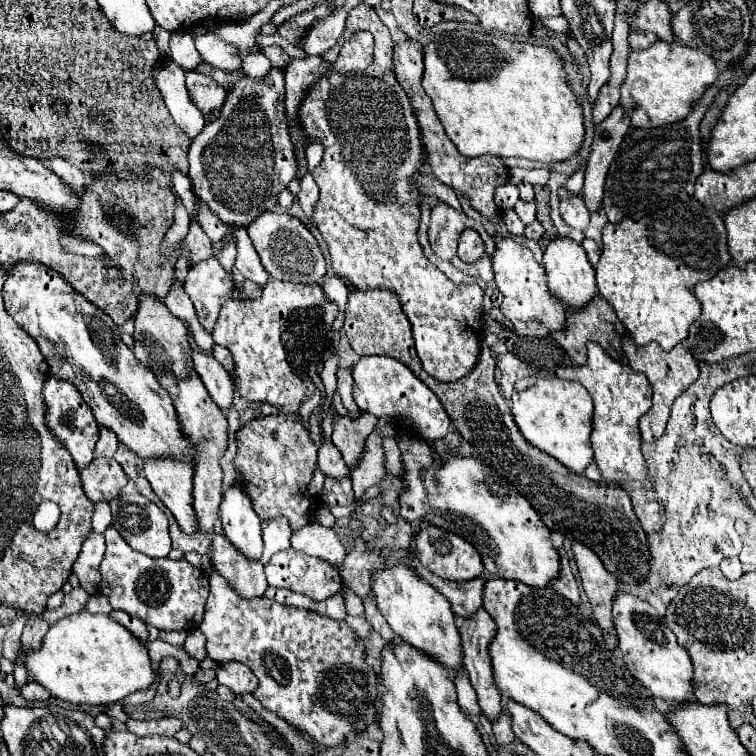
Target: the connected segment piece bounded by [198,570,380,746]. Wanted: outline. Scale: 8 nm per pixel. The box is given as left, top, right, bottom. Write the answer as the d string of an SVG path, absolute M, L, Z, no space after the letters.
M214 570L210 574L210 596L204 620L198 628L206 638L206 652L214 662L224 664L234 660L246 664L258 678L258 690L254 690L254 696L288 724L316 738L316 742L336 746L350 734L376 722L380 710L378 674L364 662L364 648L356 644L356 636L346 622L336 622L328 616L298 610L294 606L282 606L264 596L242 598L228 580Z

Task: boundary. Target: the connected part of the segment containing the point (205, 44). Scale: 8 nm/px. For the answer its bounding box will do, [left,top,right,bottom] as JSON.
[194,34,242,70]

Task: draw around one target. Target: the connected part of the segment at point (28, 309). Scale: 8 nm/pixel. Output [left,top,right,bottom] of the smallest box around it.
[4,260,192,462]

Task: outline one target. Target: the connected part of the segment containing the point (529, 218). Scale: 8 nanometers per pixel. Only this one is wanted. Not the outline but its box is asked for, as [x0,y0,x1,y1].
[514,200,536,226]

